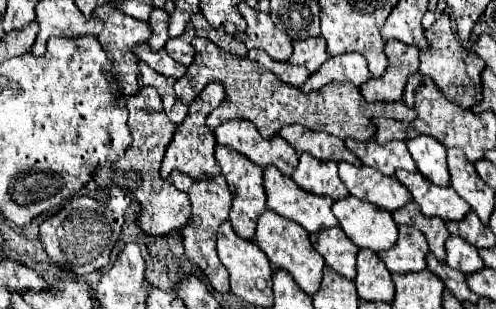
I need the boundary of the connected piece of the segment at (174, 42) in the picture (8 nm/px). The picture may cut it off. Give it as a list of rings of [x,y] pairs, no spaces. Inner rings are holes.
[[[189,24],[181,36],[167,40],[167,44],[165,44],[167,54],[169,54],[173,60],[181,62],[183,66],[189,66],[189,64],[193,62],[193,54],[195,54],[195,50],[193,50],[193,46],[191,46],[193,36],[195,36],[195,30],[193,30],[193,26]]]

